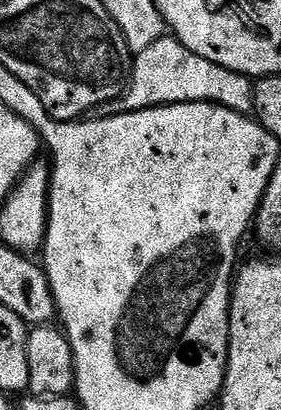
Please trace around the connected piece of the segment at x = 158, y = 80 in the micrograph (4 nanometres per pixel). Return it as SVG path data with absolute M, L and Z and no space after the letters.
M163 37L133 58L132 74L127 91L112 102L103 103L83 115L83 120L98 121L126 112L145 111L155 107L169 107L179 103L213 103L226 109L234 109L234 113L251 116L255 112L255 82L242 73L234 73L234 69L226 69L226 65L214 65L214 61L206 61L206 57L198 57L198 53L190 53L182 41L175 37Z

